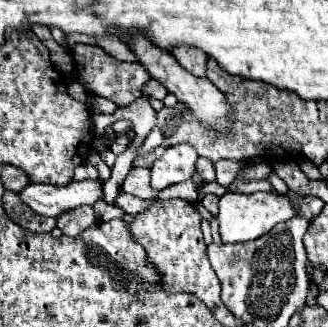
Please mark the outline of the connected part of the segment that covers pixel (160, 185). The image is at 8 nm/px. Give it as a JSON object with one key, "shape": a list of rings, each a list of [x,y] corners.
{"shape":[[[189,144],[167,148],[165,154],[159,160],[155,160],[151,168],[151,186],[155,190],[163,190],[171,184],[189,180],[195,170],[197,158],[197,152]]]}

